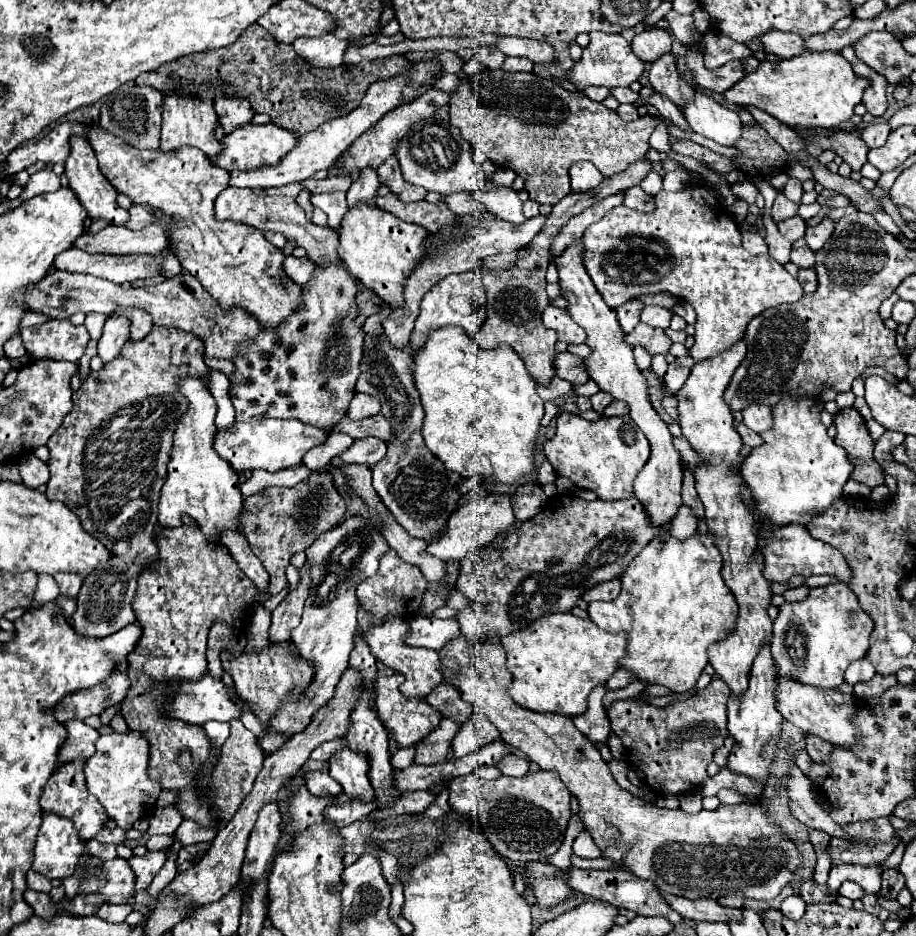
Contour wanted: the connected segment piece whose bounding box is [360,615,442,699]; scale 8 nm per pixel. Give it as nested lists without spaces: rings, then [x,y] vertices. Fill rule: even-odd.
[[[386,617],[386,621],[382,621],[380,625],[370,625],[366,631],[362,631],[362,641],[366,641],[366,645],[370,647],[372,655],[382,661],[386,667],[396,669],[398,673],[402,673],[406,677],[404,685],[400,685],[402,693],[412,699],[412,697],[426,697],[434,685],[438,685],[442,681],[442,671],[440,671],[440,657],[438,651],[430,651],[430,649],[418,649],[418,647],[410,647],[406,645],[406,635],[410,633],[410,625],[408,621],[404,621],[402,617]]]

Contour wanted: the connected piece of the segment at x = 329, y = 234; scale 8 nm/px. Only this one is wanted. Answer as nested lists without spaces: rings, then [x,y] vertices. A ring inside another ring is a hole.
[[[290,183],[286,187],[274,187],[274,189],[240,189],[240,187],[226,187],[218,199],[216,199],[216,219],[218,221],[236,221],[236,223],[244,223],[244,225],[252,225],[260,231],[278,231],[282,235],[286,235],[288,241],[300,245],[306,249],[308,257],[316,263],[316,265],[342,265],[342,269],[346,269],[346,265],[342,263],[342,259],[338,257],[338,235],[332,229],[324,229],[314,225],[312,221],[306,219],[304,209],[300,209],[296,205],[296,195],[300,193],[300,185],[298,183]]]

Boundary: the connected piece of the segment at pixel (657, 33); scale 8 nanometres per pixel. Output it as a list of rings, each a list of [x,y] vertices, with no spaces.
[[[646,29],[632,39],[632,51],[646,63],[660,59],[670,53],[672,39],[666,29]]]

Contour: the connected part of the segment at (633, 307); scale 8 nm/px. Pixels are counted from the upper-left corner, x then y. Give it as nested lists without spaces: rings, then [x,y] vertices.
[[[628,301],[620,307],[616,307],[618,313],[618,321],[624,333],[632,333],[634,327],[640,323],[640,311],[642,311],[642,303],[640,301]]]

